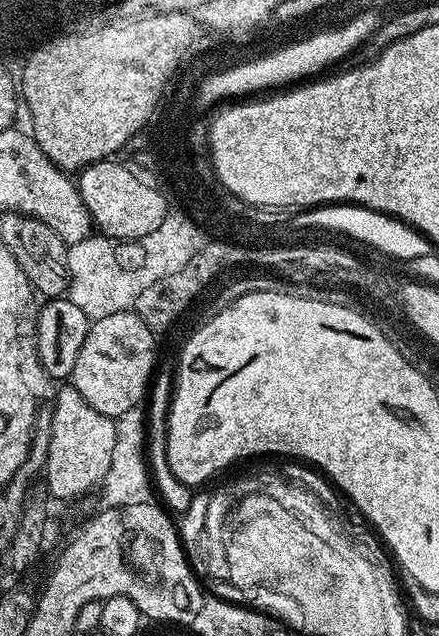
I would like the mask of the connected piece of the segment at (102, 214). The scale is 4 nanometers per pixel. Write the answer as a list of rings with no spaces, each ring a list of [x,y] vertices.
[[[100,164],[90,165],[79,178],[82,202],[92,214],[96,226],[105,229],[107,236],[123,241],[136,241],[156,234],[155,226],[161,221],[164,205],[153,190],[141,185],[141,181],[134,181],[123,169]]]

